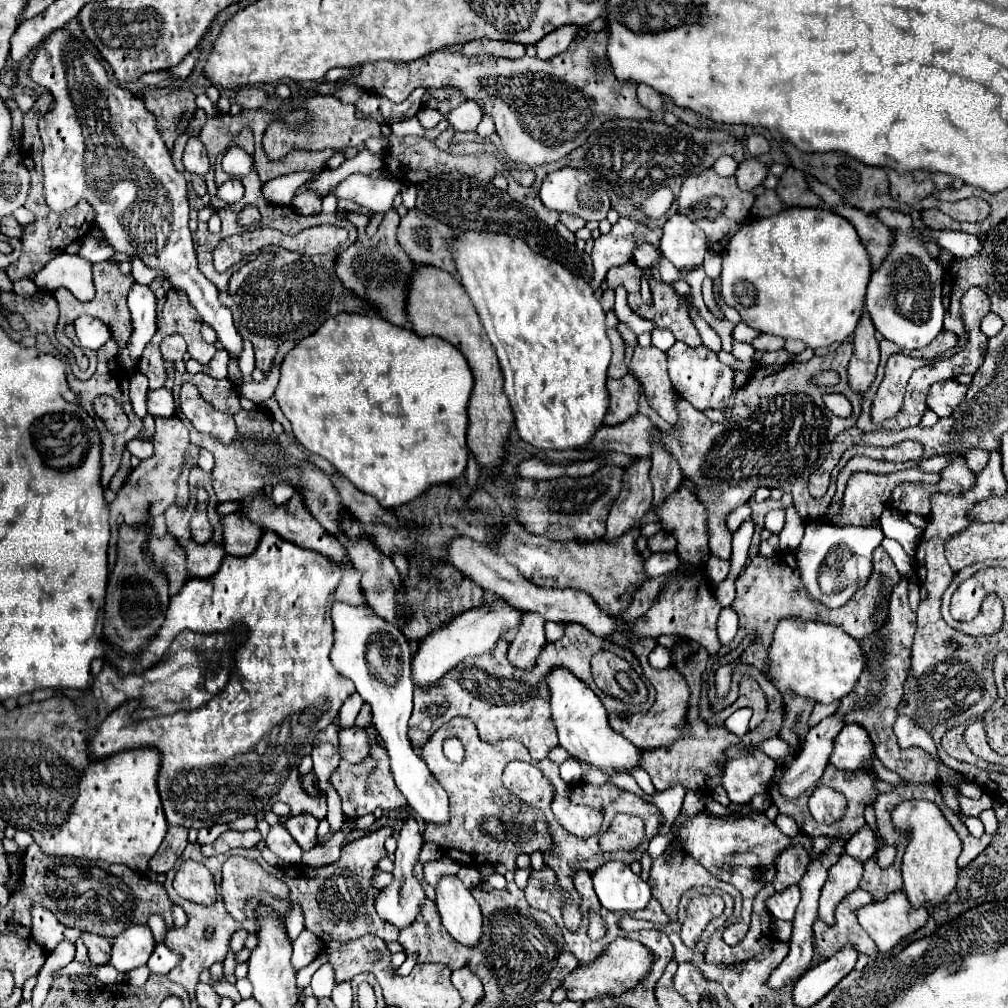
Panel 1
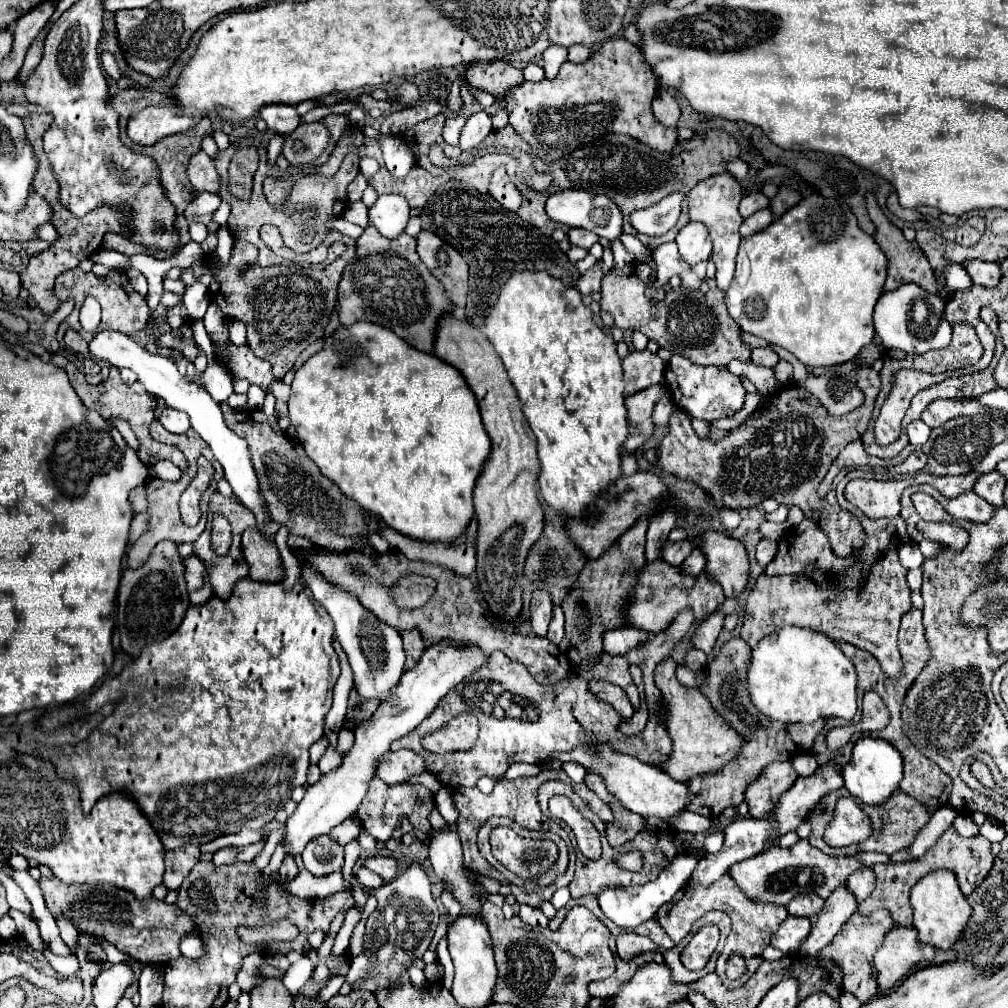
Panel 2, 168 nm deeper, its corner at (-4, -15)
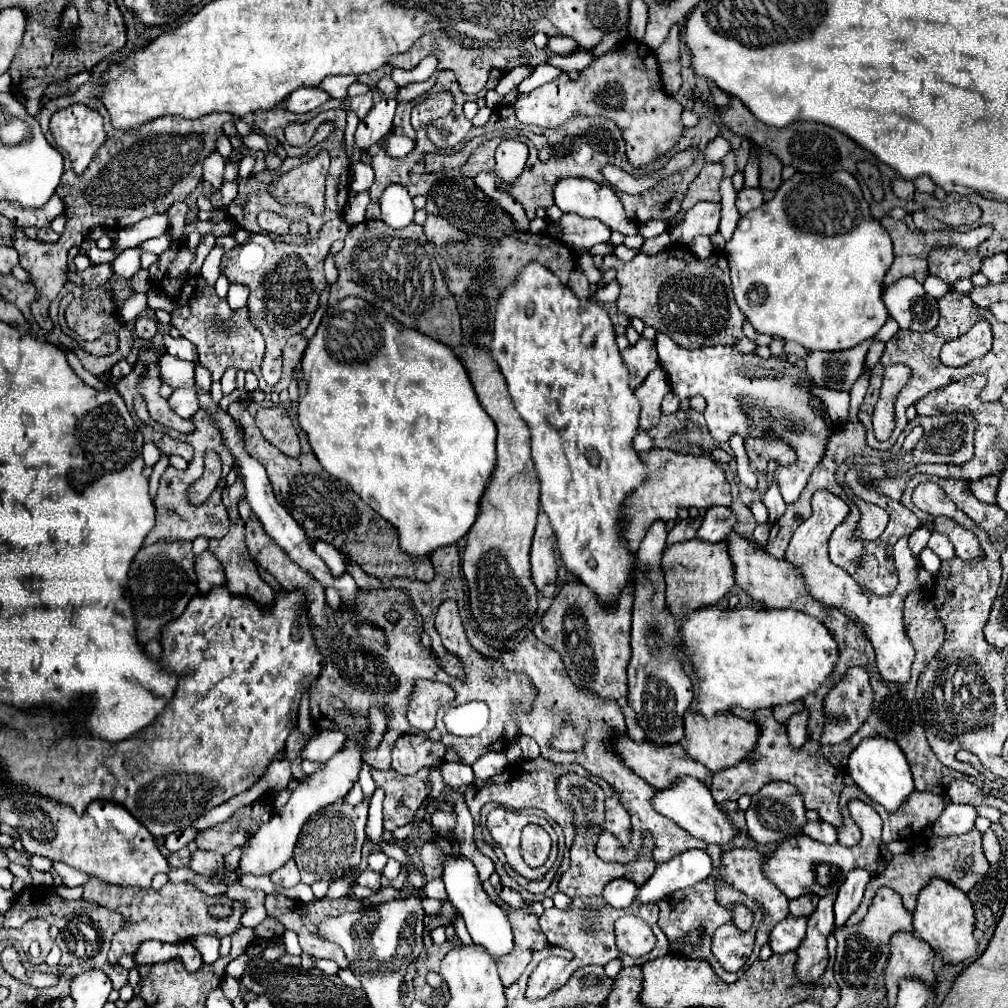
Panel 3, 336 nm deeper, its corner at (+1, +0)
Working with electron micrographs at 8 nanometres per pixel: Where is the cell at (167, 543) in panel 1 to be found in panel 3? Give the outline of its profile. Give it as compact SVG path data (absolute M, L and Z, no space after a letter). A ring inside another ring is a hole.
M206 551L204 555L200 555L196 559L196 575L198 575L200 593L208 593L212 587L226 585L224 569L222 569L220 561L210 551Z

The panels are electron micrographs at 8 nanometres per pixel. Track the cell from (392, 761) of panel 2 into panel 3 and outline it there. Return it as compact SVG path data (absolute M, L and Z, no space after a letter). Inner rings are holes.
M402 735L392 749L392 769L412 775L422 767L434 767L444 761L446 745L420 735Z

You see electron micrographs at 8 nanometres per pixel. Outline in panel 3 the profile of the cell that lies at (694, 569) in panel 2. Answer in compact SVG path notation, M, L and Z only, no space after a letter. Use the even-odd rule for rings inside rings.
M714 505L712 509L706 511L706 517L704 517L704 521L702 521L698 539L702 539L702 541L712 541L712 543L724 541L724 539L728 539L728 535L734 531L734 525L736 525L736 523L738 523L738 517L732 513L730 507Z

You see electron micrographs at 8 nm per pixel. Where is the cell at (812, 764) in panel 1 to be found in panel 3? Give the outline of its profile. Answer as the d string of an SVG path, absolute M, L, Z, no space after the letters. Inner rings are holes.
M684 851L676 857L672 857L666 863L660 863L652 877L640 885L636 899L638 903L656 903L666 895L672 895L674 891L692 887L704 879L708 879L712 873L708 855L704 851Z

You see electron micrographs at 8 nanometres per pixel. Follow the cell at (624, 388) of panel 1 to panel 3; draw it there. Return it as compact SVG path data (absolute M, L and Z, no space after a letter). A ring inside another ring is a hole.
M656 367L646 381L634 391L636 397L642 403L642 413L640 413L640 429L648 431L660 421L660 403L664 395L670 391L668 375L664 373L662 367Z

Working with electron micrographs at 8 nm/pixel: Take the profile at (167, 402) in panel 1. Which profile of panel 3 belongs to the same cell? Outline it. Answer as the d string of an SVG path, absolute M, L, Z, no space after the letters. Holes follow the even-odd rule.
M178 387L168 401L180 417L192 417L200 409L196 387Z

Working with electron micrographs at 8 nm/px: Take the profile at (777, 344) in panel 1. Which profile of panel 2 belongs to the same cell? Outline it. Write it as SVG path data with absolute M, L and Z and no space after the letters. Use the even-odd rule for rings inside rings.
M753 348L751 362L765 366L765 368L775 368L775 364L779 362L779 356L775 352L771 352L771 348Z

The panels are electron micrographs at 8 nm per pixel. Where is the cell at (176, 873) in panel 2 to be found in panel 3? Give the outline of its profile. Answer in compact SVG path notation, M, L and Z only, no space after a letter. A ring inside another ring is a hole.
M182 847L180 851L172 853L170 859L168 859L168 863L170 863L170 867L174 867L174 869L188 865L188 863L190 863L190 851L188 851L188 847Z

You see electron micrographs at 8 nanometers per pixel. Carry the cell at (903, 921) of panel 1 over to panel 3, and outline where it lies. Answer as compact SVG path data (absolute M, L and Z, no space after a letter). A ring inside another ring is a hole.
M896 933L890 941L892 957L888 961L884 979L888 989L888 1007L896 1003L900 979L920 979L930 987L936 987L932 947L920 941L914 933Z

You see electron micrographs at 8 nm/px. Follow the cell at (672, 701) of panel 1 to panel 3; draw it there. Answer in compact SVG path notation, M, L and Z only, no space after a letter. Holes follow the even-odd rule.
M688 711L688 717L684 717L684 725L686 725L684 741L680 745L694 761L700 761L712 773L718 773L720 769L728 769L740 763L744 757L748 757L748 753L756 747L758 741L758 725L742 717L736 717L732 713L724 717L716 717L716 721L704 721L700 713Z

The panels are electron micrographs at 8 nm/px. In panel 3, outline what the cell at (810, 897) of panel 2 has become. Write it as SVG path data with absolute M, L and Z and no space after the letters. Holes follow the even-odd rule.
M806 895L806 897L798 897L790 901L790 915L792 917L810 917L818 905L816 895Z

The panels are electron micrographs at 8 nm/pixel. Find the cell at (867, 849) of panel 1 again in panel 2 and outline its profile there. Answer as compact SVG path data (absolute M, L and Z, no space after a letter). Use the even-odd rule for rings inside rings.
M861 868L855 870L849 878L847 878L847 886L849 890L855 894L857 902L865 900L865 896L869 896L875 888L875 872L871 868Z

